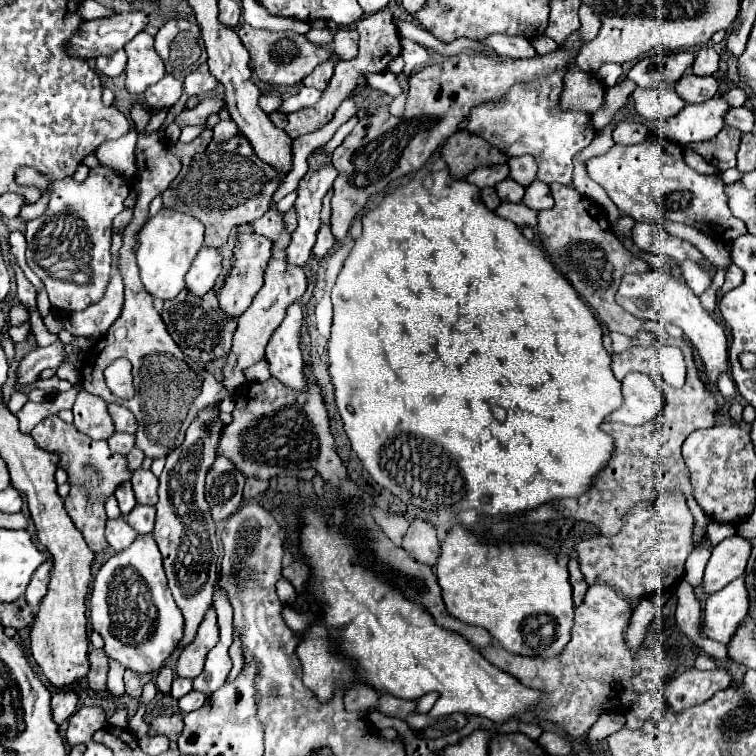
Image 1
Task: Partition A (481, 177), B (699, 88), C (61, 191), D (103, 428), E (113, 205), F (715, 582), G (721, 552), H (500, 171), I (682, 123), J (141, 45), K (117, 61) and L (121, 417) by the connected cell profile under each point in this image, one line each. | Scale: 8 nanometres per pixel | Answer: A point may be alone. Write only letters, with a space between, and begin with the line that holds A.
A H
B
C E
D
F G
I
J
K
L

